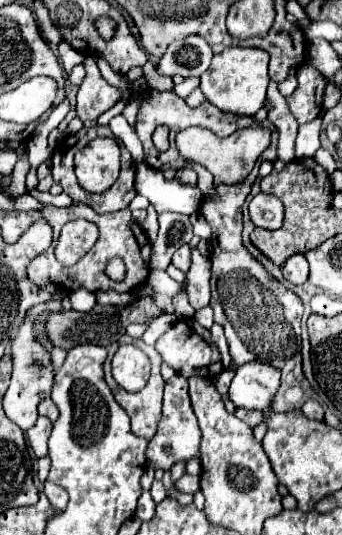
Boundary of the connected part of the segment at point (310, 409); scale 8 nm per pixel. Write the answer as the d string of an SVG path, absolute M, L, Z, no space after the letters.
M312 399L302 405L302 413L304 413L308 419L322 419L322 417L324 417L322 407L320 407L316 401L312 401Z

